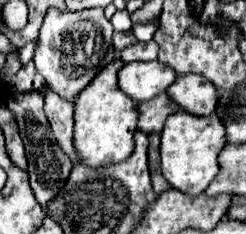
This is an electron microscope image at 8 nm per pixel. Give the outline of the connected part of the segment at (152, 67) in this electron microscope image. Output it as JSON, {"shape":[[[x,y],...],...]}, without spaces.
{"shape":[[[159,60],[129,62],[119,70],[119,88],[135,102],[145,102],[159,96],[175,80],[177,74],[173,74],[173,68],[165,68]]]}

